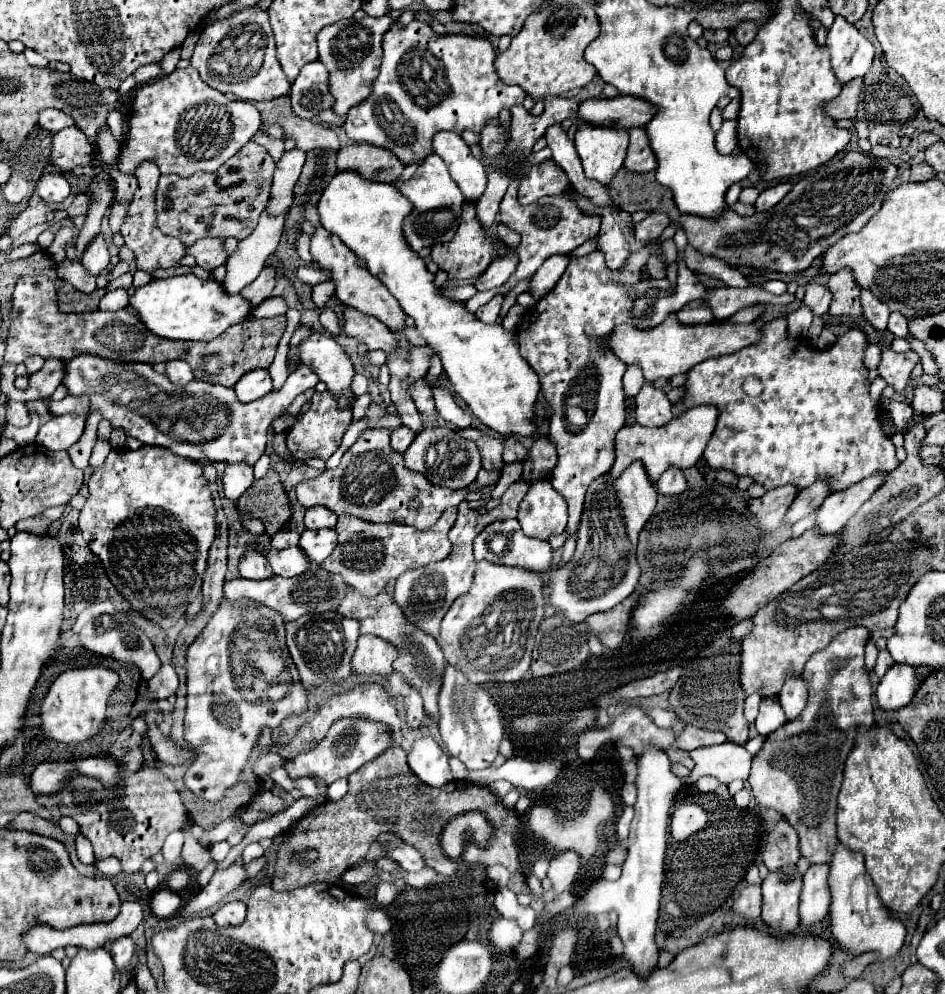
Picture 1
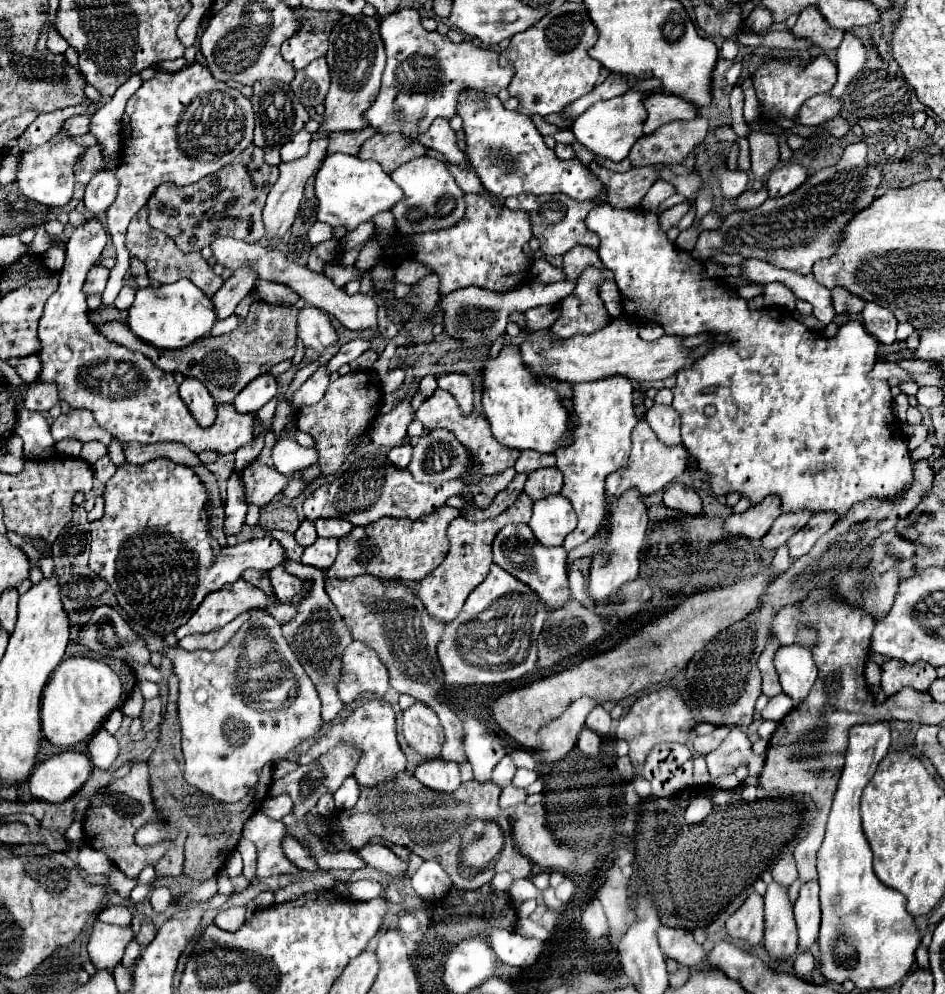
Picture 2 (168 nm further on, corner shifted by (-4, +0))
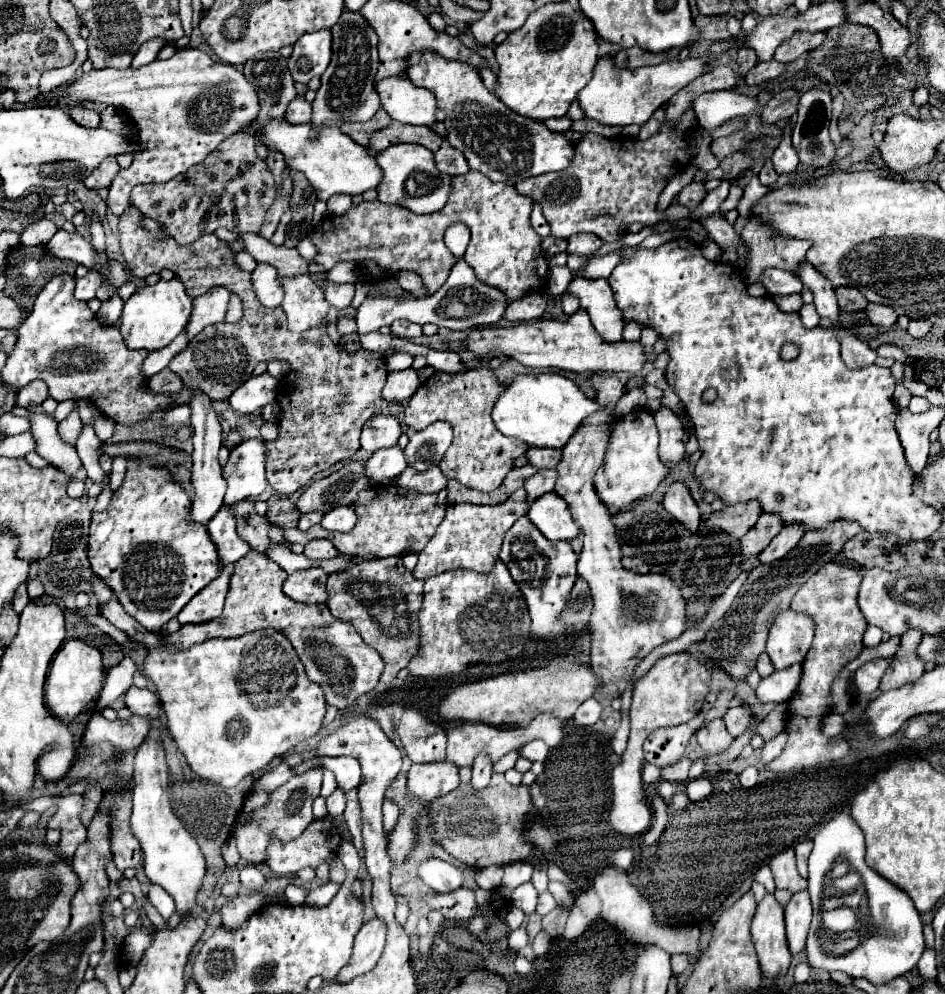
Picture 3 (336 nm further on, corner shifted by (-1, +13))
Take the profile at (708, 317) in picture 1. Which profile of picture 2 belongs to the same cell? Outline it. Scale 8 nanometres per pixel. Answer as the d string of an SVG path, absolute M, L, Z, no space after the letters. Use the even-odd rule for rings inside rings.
M488 97L484 103L460 101L458 115L464 119L468 161L490 193L506 199L520 193L544 195L558 191L574 201L592 203L586 225L600 237L600 261L606 269L614 271L628 317L636 319L636 315L644 315L648 321L660 323L664 333L672 335L688 337L702 331L716 331L730 337L728 345L718 345L692 367L684 369L684 373L678 373L676 387L672 389L672 407L682 419L682 443L698 461L700 471L712 475L710 485L714 495L738 491L754 505L772 493L780 497L782 511L836 511L844 517L858 501L868 497L890 499L908 489L908 483L912 483L912 461L892 413L890 387L886 381L868 377L876 363L878 341L860 321L848 321L828 339L806 329L784 309L764 307L750 311L746 301L724 281L708 279L702 263L668 241L666 233L656 225L656 213L614 207L608 203L608 191L588 167L578 159L558 159L554 151L544 145L542 135L528 115L508 111L498 97ZM706 405L716 407L714 417L704 415Z

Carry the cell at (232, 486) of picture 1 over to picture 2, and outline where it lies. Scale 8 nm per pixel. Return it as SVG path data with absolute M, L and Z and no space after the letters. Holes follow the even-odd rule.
M232 473L228 479L228 489L226 489L226 521L224 521L224 531L226 535L238 535L244 517L246 517L246 495L244 495L244 485L238 473Z

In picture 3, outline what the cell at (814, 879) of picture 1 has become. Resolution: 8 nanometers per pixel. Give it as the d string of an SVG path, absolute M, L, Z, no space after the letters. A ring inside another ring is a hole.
M803 890L803 892L797 892L785 906L787 944L793 956L805 950L805 938L807 938L809 924L811 924L811 900L809 900L807 890Z

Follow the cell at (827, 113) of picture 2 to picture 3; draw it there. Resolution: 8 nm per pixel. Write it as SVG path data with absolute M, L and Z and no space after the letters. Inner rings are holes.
M785 90L777 94L761 112L761 124L775 124L783 118L791 118L797 112L801 94L797 90Z

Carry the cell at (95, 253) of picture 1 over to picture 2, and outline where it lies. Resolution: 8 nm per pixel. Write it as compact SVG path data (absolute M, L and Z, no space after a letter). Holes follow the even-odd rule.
M94 265L86 277L86 283L84 283L84 293L86 295L92 295L92 293L102 293L104 287L106 287L106 281L108 281L108 269L104 265Z

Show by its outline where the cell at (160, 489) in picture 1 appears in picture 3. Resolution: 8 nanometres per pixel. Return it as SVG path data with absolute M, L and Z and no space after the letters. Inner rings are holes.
M129 460L127 462L127 476L125 476L125 482L123 486L115 492L109 508L103 512L103 514L93 514L93 520L91 520L91 526L89 526L89 550L87 550L87 556L89 556L89 564L93 568L93 572L113 590L113 594L119 598L119 602L123 604L125 612L129 616L133 616L145 630L149 632L161 632L161 628L179 614L179 610L199 592L203 590L211 580L217 578L217 570L221 572L221 568L217 568L217 552L213 552L213 542L209 540L209 534L207 534L207 528L201 528L201 524L193 524L189 520L189 508L191 508L191 500L187 496L187 492L179 486L179 484L173 484L169 480L169 472L161 466L153 466L149 462L137 462L137 460Z

